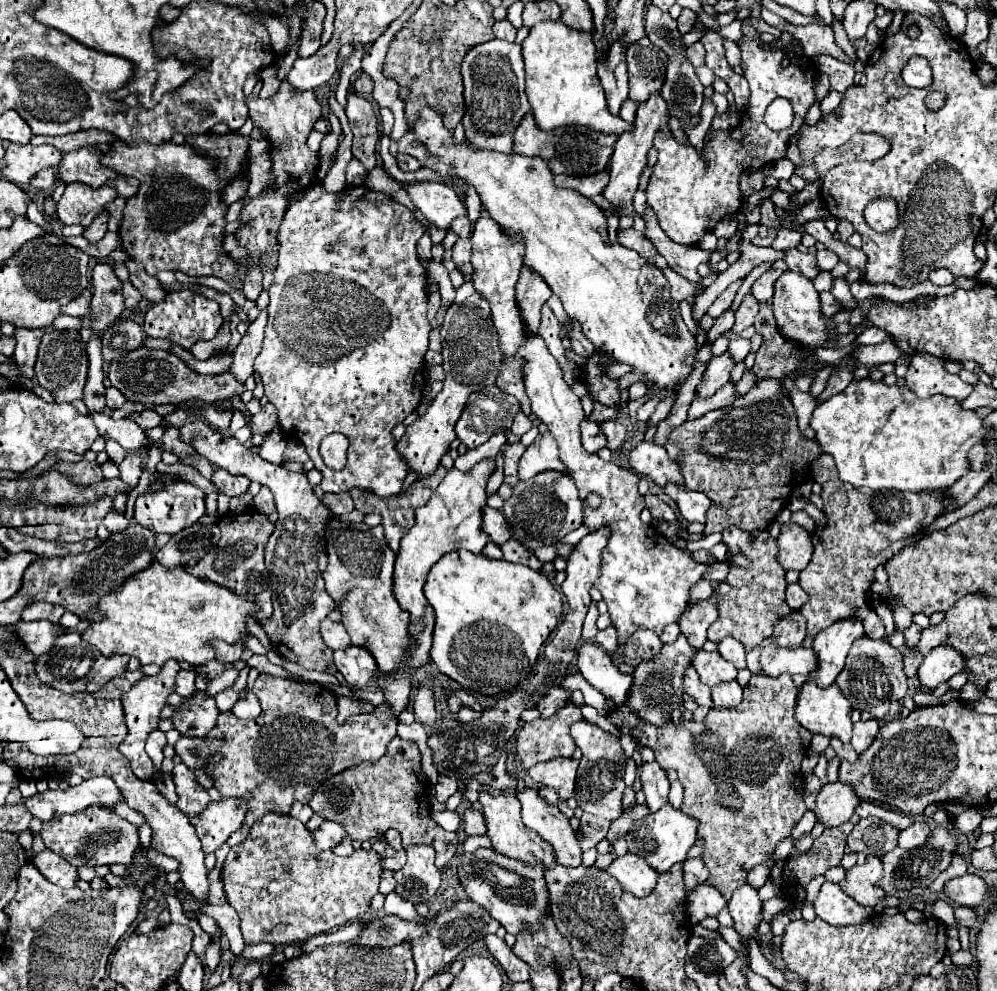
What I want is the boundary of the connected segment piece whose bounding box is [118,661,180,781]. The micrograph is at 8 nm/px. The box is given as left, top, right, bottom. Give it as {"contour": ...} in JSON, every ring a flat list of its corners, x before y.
{"contour":[[170,661,162,667,162,673,158,673,156,677,146,677,140,683,136,683,128,693,124,693,122,697,122,705,124,705,124,717,126,717,126,727,128,727,128,735,126,739,120,743,118,751,130,761,130,767,134,771,134,775,138,775,140,779,154,779,154,763,148,757,148,753,144,751,144,743,148,739,148,735,158,729,158,721,160,721,160,711,166,705,166,699,170,697,170,693,174,693,174,685,176,685,176,675,180,671,180,665]]}

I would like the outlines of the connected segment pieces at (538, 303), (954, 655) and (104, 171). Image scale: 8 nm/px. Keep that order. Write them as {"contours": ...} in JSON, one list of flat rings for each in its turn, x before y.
{"contours":[[[528,267,520,271,520,279,516,283,516,303,522,313,524,331,528,333,528,337,538,335,540,309,548,301,550,295,552,295,550,287,538,273,530,271]],[[950,645,934,647,922,661,918,669,918,677,924,687,936,689,942,681,948,681,956,673,960,673,966,667,966,661,962,653,958,653]],[[82,147,72,153,64,153,62,163,58,165,58,177,64,183,86,183,90,187,102,187,110,179,118,179,120,175,102,165,102,151,98,147]]]}

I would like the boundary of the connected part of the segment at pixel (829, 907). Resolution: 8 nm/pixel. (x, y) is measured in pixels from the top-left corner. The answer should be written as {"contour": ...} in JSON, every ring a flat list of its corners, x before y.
{"contour":[[824,883,816,901,814,911,830,925,862,925,872,917,868,907,858,905,848,897,836,883]]}

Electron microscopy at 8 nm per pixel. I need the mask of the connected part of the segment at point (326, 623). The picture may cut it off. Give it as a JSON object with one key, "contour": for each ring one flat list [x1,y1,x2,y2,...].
{"contour":[[324,619,322,625,320,625,320,631,322,631,324,643,334,651,336,649,346,649,346,647,352,645,350,635,348,635,348,631,344,629,342,623,332,623,330,619]]}

